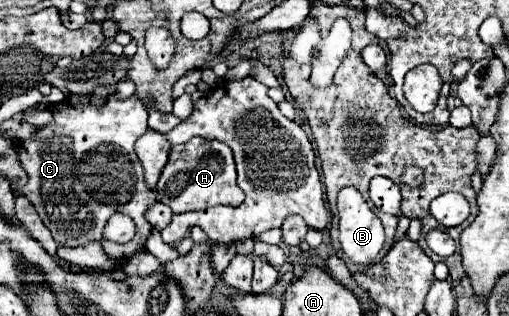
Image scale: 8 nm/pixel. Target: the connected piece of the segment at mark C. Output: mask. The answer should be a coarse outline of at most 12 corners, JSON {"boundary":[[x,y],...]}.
{"boundary":[[71,95],[17,145],[35,205],[67,247],[107,217],[137,225],[107,255],[129,259],[157,203],[133,151],[135,95]]}

